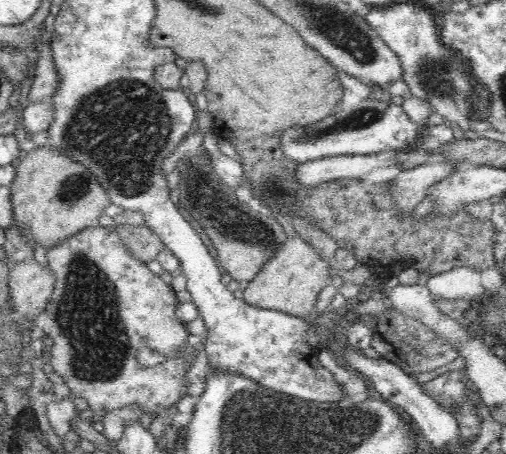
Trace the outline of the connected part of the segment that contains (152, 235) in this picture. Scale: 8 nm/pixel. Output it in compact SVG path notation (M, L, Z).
M119 225L116 227L125 248L142 263L148 264L166 246L160 236L144 225Z

